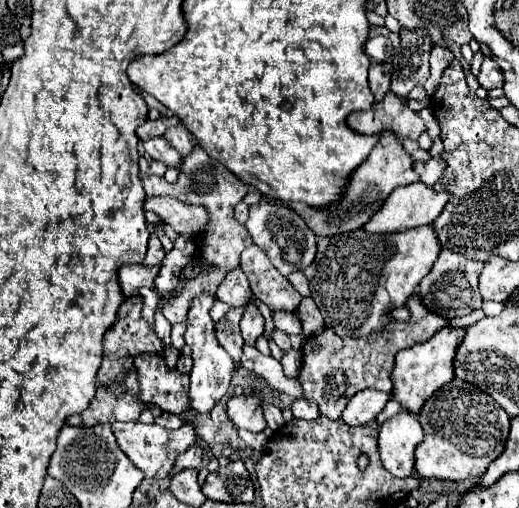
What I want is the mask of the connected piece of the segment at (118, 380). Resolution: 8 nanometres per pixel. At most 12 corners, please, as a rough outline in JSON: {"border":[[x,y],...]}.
{"border":[[143,297],[125,299],[103,339],[97,393],[69,425],[137,421],[133,359],[163,355]]}

